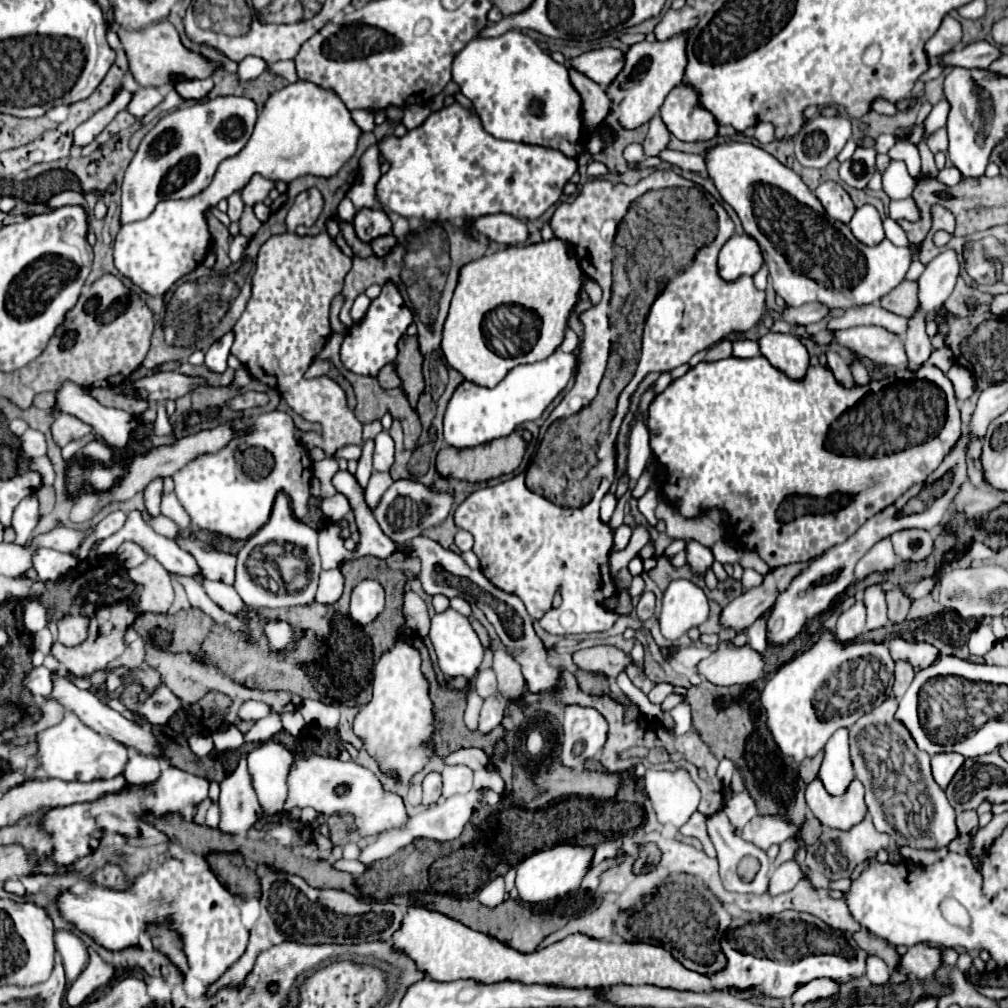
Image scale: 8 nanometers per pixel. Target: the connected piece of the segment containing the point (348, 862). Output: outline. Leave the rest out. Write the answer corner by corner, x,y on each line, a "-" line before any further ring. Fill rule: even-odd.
331,857
328,861
334,868
346,871
356,878
362,875
368,868
368,865
361,863
358,859
346,859
344,857
340,861
333,861

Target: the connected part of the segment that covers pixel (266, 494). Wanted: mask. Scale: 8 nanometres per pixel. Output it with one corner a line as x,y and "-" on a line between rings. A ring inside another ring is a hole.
270,411
256,419
256,433
244,435
218,455
202,455
174,473
174,493
196,529
208,529
232,539
248,539
266,525
280,491
290,497
294,517
308,515
312,459
294,439
294,421
288,413

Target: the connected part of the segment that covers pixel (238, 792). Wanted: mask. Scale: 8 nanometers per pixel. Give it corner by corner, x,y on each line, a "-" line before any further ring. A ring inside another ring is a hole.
240,759
236,769
220,781
220,809
218,829
230,835
246,833
256,823
258,813
262,813
254,797
254,785
250,785
246,759

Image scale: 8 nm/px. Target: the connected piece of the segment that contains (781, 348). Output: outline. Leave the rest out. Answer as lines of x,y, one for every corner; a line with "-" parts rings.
768,331
760,341
760,353
772,367
784,371
790,379
802,379
808,369
808,351
796,335

